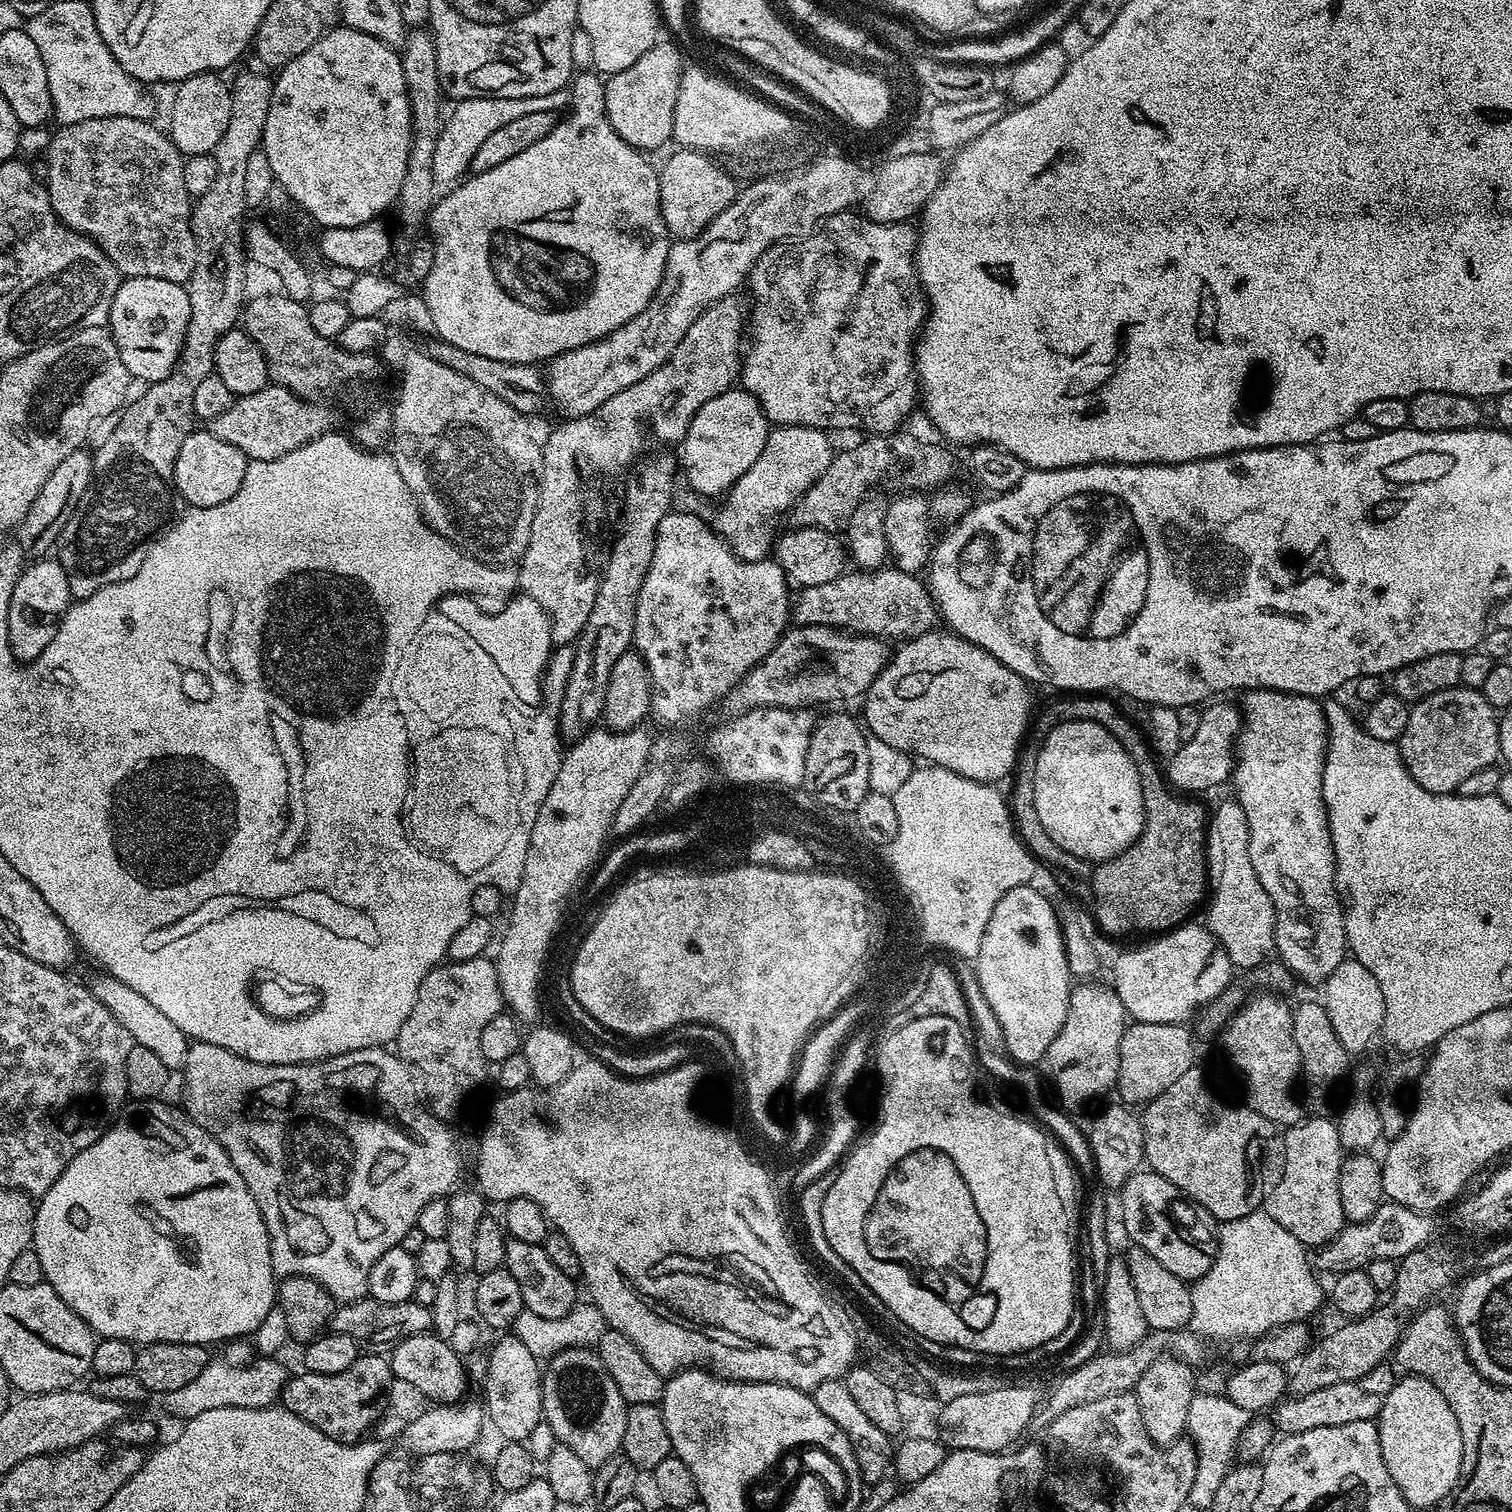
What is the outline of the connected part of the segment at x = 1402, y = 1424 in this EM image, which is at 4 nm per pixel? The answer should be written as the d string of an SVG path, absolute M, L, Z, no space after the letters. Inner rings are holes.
M1409 1375L1400 1379L1393 1383L1378 1417L1382 1446L1380 1457L1386 1462L1386 1470L1390 1478L1394 1478L1402 1498L1412 1509L1432 1508L1435 1504L1440 1506L1451 1497L1460 1483L1460 1469L1464 1458L1462 1430L1458 1426L1458 1418L1454 1418L1454 1410L1450 1410L1446 1398L1442 1398L1438 1390L1434 1390L1429 1380Z

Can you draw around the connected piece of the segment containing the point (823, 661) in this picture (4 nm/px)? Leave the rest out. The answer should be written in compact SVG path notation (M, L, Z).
M813 624L792 626L774 650L740 681L738 693L745 705L753 708L803 708L831 700L857 699L863 697L889 659L887 639Z

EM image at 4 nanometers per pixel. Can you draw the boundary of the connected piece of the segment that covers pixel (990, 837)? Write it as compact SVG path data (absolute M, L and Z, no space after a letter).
M935 766L913 767L910 778L891 796L900 816L900 836L893 848L896 870L905 887L912 892L913 903L926 916L932 928L946 928L946 945L958 944L966 960L975 961L996 903L1012 888L1032 884L1037 861L1016 835L1009 801L992 784L962 778L945 768Z

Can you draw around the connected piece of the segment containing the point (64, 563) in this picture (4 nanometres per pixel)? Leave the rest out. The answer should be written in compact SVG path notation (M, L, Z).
M190 314L189 328L172 372L161 381L149 383L146 394L131 401L119 413L116 427L103 437L100 449L95 449L92 483L54 545L55 559L60 561L62 570L66 570L66 582L73 601L90 598L90 594L138 574L144 554L154 538L159 537L177 519L178 493L174 466L178 450L182 450L182 442L186 442L198 424L194 414L194 393L207 376L213 375L218 342L231 331L228 324L196 324L196 316Z

